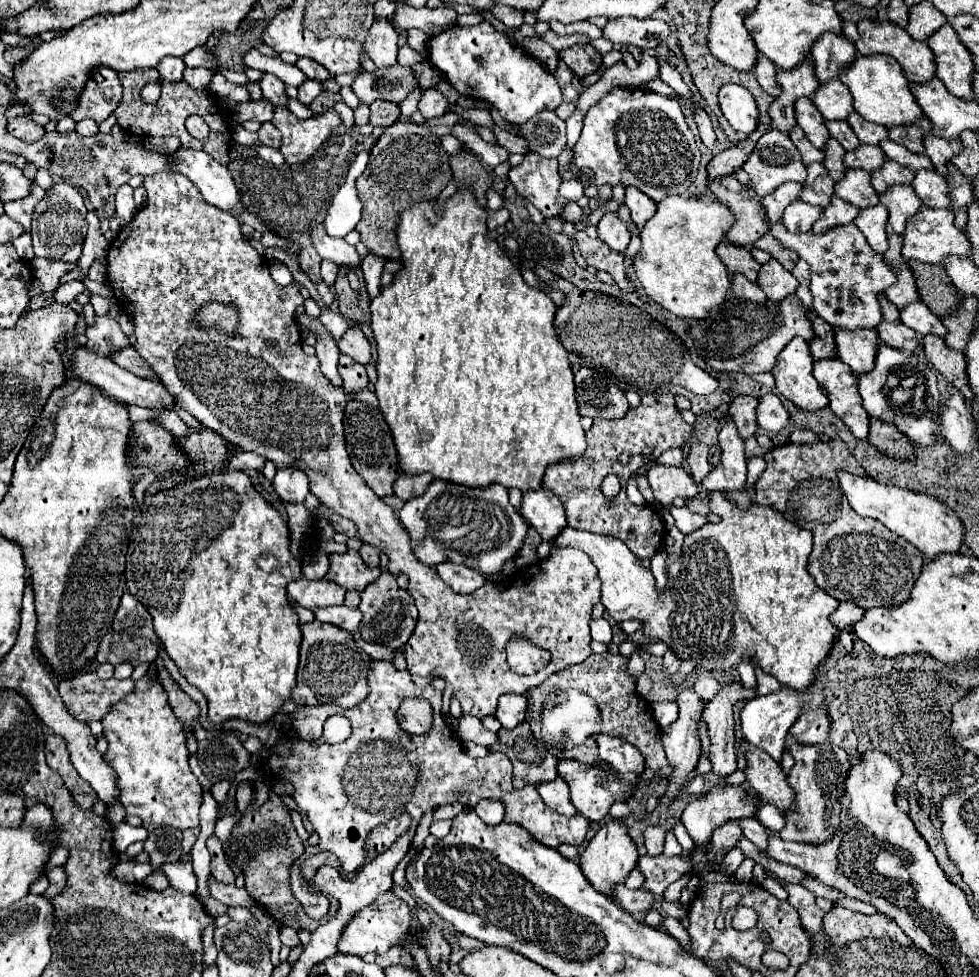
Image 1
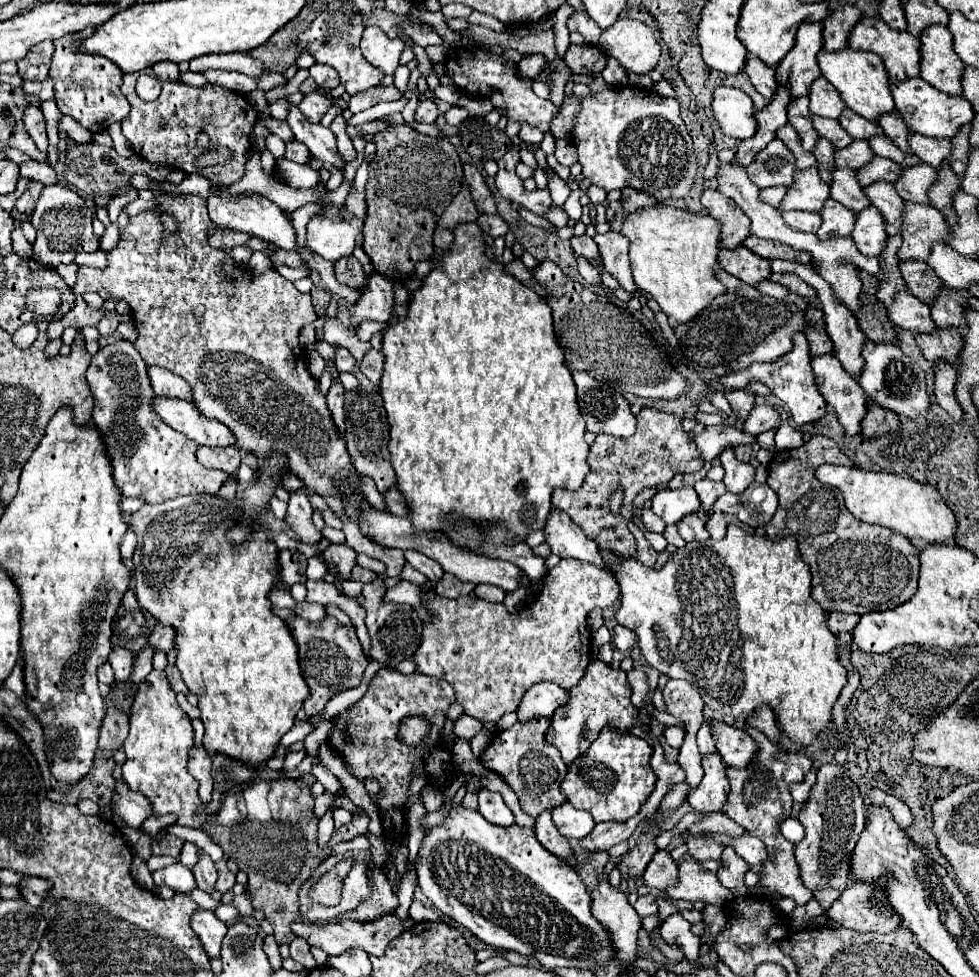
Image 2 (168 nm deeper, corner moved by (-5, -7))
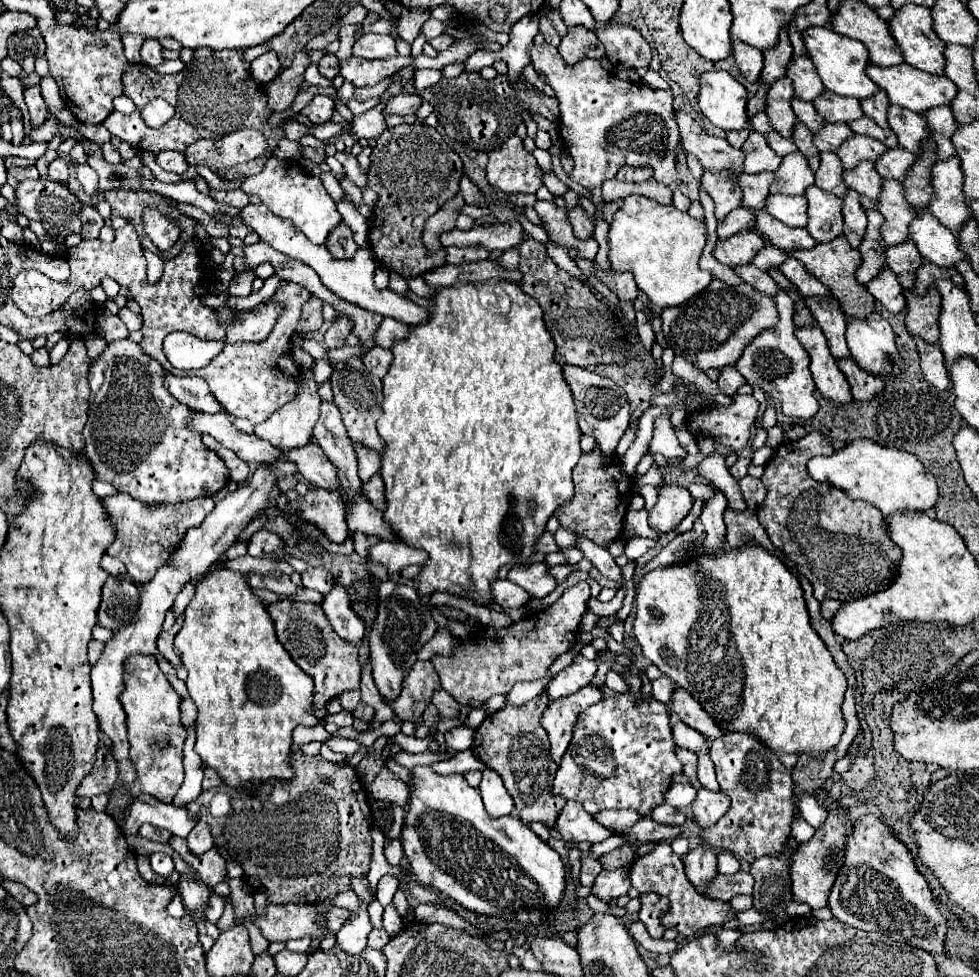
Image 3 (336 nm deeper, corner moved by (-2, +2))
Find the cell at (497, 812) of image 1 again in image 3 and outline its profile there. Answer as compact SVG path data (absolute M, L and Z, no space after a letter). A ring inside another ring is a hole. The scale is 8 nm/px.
M491 769L483 771L483 779L481 779L481 785L479 785L479 791L481 791L481 797L483 797L485 809L487 809L487 813L491 817L497 819L497 817L511 815L511 811L513 811L511 795L503 787L503 781L501 781L501 777L495 771L491 771Z

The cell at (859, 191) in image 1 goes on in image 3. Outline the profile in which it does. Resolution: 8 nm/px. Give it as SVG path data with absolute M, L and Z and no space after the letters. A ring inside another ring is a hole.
M821 153L821 167L815 173L815 185L837 197L847 195L847 185L843 185L843 165L835 153Z

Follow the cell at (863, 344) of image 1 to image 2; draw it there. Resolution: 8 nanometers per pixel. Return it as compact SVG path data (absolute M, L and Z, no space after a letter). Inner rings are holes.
M772 260L772 272L792 272L798 274L802 280L806 280L812 288L816 288L818 292L818 300L822 302L822 312L824 312L824 322L826 322L826 332L834 344L834 354L840 360L842 368L852 376L858 378L862 368L864 368L864 360L860 356L862 344L866 342L862 330L858 328L856 318L850 314L850 310L846 310L846 306L842 306L842 302L838 302L838 298L834 298L834 290L830 290L830 284L812 268L812 264L798 264L798 262L790 262L790 260Z

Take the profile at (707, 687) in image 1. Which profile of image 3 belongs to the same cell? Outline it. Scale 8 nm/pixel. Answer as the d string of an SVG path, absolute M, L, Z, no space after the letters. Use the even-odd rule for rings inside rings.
M703 753L703 755L699 755L699 781L701 781L701 785L703 787L707 787L707 789L713 789L713 791L717 791L719 789L719 785L717 785L717 779L715 779L715 769L713 769L713 761L711 761L711 757L709 757L709 753Z

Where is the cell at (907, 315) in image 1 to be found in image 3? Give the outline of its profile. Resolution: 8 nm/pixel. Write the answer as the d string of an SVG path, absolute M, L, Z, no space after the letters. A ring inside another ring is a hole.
M885 269L879 277L875 277L875 281L871 281L867 289L889 313L901 313L905 309L903 287L895 279L895 273L891 273L891 269Z

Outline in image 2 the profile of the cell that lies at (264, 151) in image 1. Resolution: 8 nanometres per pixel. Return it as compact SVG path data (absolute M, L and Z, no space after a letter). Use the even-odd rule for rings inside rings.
M282 160L276 164L276 178L292 188L314 188L320 182L320 172L310 164L294 164Z

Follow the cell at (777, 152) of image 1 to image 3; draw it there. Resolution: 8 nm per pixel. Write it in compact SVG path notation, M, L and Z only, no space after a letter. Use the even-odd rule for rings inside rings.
M757 131L749 133L741 151L745 153L745 173L775 171L781 163L781 157L775 151L771 151L767 139Z

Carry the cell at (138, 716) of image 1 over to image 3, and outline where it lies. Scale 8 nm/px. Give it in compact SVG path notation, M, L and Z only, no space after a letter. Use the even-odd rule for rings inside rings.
M155 655L131 657L131 665L127 665L127 669L131 669L131 673L127 673L127 689L125 689L123 697L119 697L119 699L123 701L123 709L127 713L127 731L129 731L129 743L131 743L129 757L137 769L135 771L137 783L143 793L153 795L163 803L171 803L183 783L183 777L185 777L185 773L183 773L183 743L185 743L187 731L181 723L181 709L179 709L181 697L177 695L177 691L171 687L167 677L157 667Z

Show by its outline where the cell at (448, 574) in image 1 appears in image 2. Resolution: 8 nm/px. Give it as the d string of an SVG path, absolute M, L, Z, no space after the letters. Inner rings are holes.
M478 584L474 592L478 598L482 598L486 602L504 602L504 596L506 596L506 592L502 588L490 586L490 584Z

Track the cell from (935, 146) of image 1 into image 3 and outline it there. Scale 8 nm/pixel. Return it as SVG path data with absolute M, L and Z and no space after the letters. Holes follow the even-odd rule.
M895 105L889 107L889 125L893 133L897 135L901 147L907 151L919 155L921 153L921 143L929 139L929 125L923 115L911 113L909 109L899 109Z

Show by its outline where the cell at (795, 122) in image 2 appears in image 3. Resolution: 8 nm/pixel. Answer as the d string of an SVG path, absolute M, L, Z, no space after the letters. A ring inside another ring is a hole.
M781 77L779 81L775 81L767 93L767 115L771 117L771 125L787 139L793 135L793 127L797 123L797 117L791 109L791 97L793 85L789 77Z

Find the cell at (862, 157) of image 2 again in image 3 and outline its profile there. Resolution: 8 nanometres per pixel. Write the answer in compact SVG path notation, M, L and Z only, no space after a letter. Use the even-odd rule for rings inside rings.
M827 123L825 129L815 133L815 147L821 153L835 153L849 137L853 137L853 131L847 123Z

